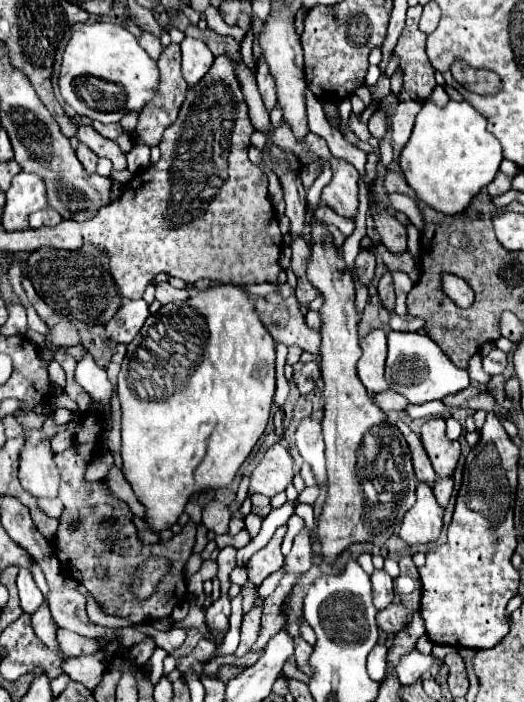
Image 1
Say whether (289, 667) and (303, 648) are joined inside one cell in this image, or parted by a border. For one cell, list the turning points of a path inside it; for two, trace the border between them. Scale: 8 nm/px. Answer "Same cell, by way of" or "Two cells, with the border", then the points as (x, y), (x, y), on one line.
Two cells, with the border (293, 657), (295, 658), (298, 668), (302, 672), (305, 672), (307, 675), (310, 675)

